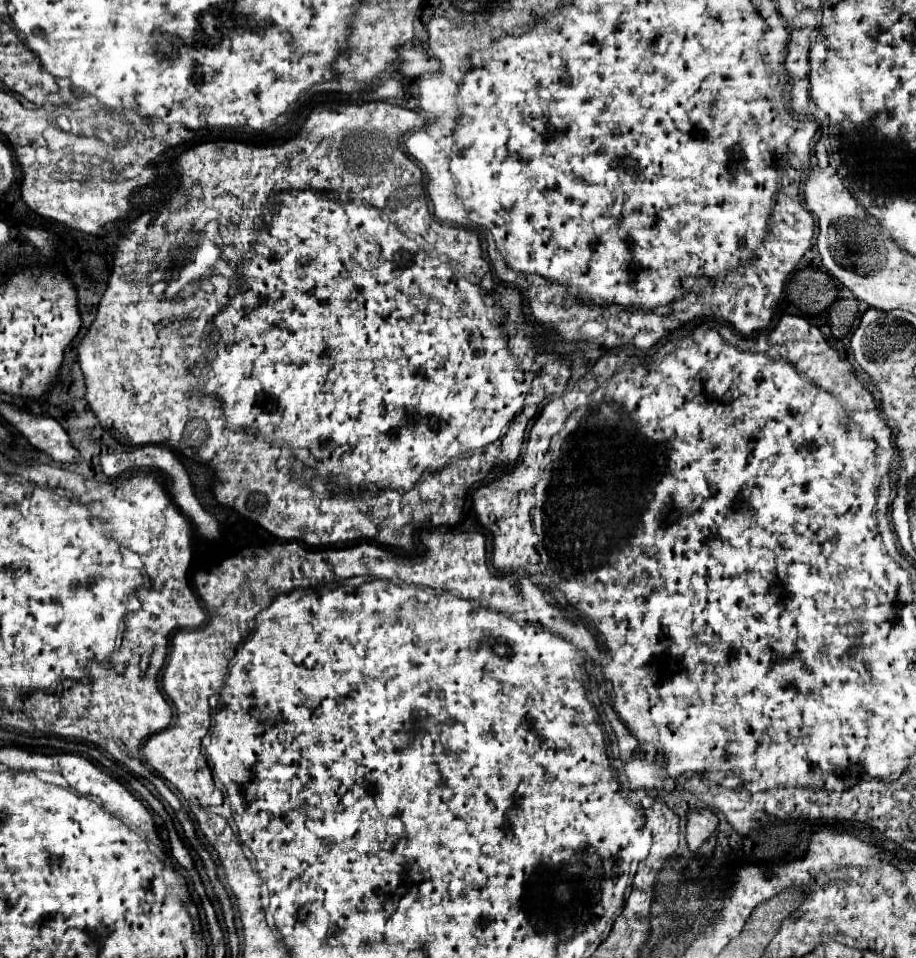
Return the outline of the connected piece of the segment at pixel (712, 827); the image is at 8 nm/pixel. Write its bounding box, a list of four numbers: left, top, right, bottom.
[687,808,717,852]

